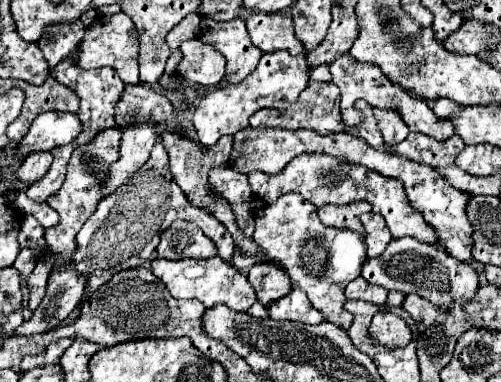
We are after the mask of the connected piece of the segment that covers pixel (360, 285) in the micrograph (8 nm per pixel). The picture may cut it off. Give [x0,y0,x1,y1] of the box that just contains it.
[346,277,388,305]

